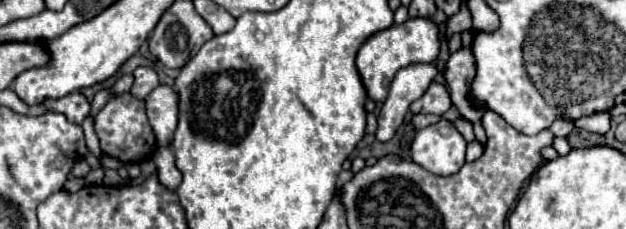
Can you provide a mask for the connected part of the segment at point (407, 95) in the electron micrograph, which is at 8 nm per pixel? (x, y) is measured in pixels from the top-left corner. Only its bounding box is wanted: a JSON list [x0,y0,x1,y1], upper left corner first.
[375,62,439,142]

